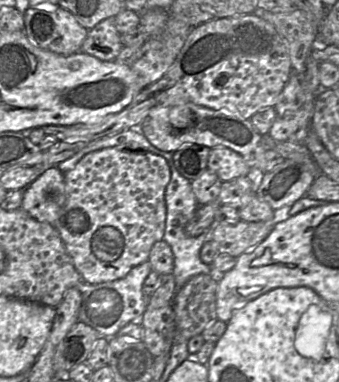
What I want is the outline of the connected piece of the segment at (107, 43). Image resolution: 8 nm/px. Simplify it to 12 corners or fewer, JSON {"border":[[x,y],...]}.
{"border":[[115,17],[88,31],[81,51],[114,61],[124,47]]}

